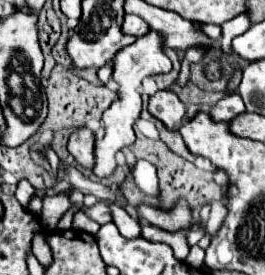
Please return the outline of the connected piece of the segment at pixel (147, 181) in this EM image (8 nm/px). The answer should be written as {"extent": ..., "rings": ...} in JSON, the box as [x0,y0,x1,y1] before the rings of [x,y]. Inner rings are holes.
{"extent":[130,160,160,196],"rings":[[[138,160],[134,164],[134,168],[130,168],[130,176],[134,180],[134,184],[148,196],[158,196],[160,188],[158,188],[158,176],[156,176],[156,168],[146,162],[146,160]]]}

